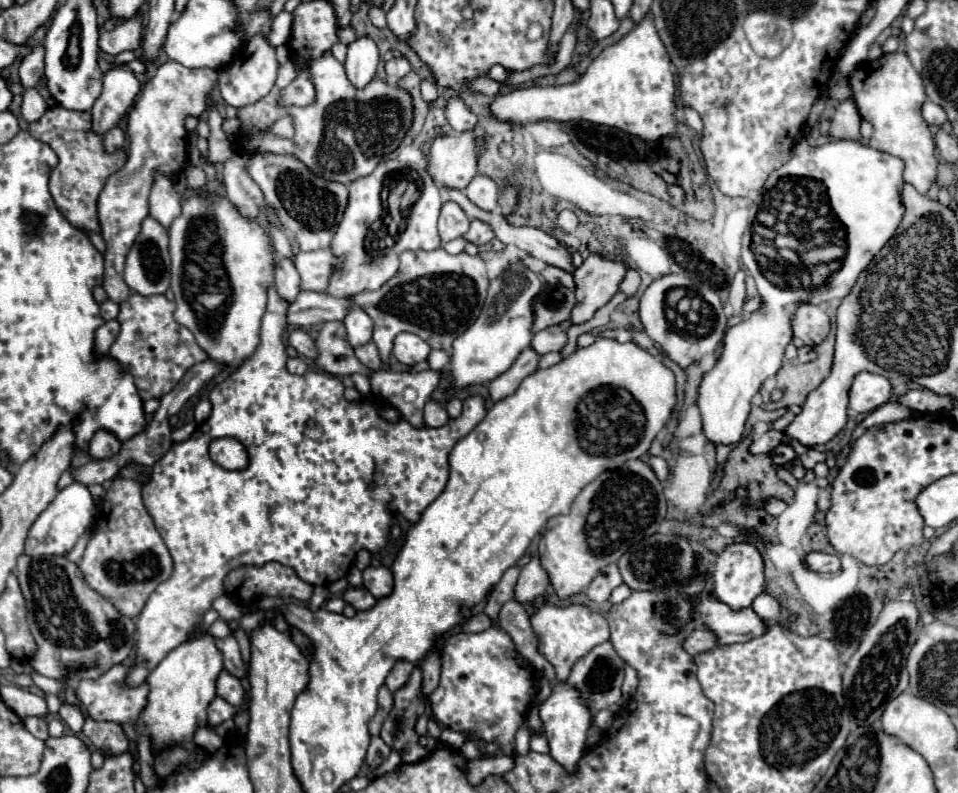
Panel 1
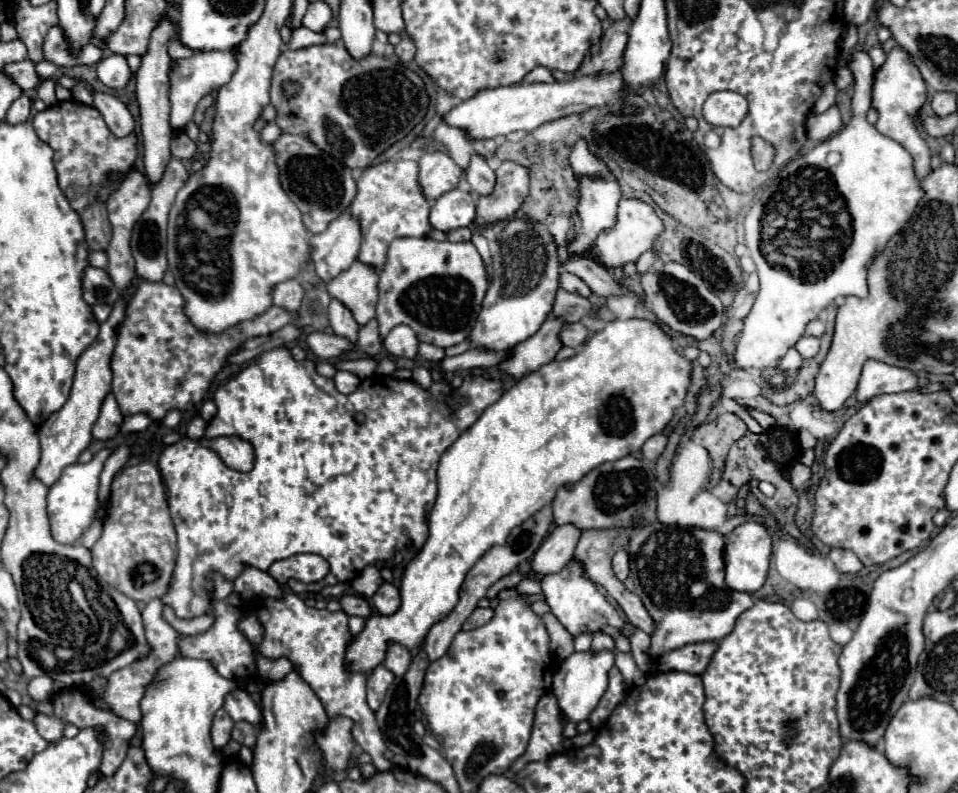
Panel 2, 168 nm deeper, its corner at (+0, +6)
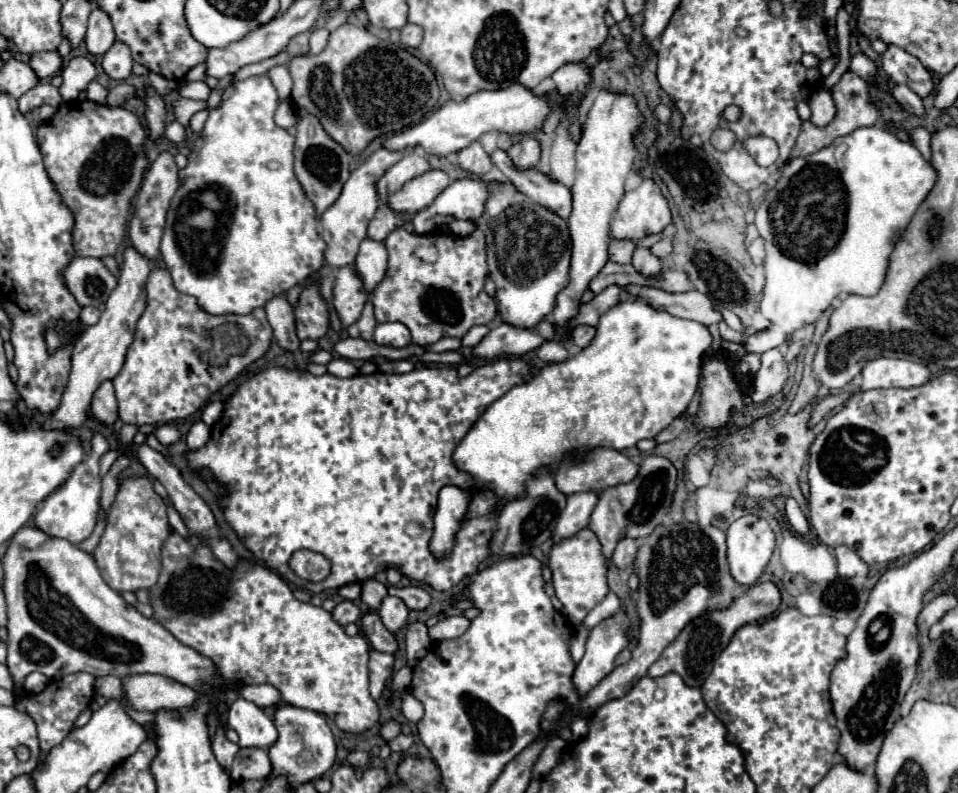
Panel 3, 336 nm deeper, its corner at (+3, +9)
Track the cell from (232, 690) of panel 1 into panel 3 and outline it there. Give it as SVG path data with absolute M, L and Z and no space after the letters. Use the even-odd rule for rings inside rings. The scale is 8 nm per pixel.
M236 699L230 705L228 725L238 733L240 747L258 747L268 751L278 739L278 731L272 719L246 699Z

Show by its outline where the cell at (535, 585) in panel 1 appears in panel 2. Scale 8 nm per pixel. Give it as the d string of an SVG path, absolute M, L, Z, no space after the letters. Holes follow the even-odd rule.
M571 524L555 528L539 546L535 556L531 558L531 572L533 576L547 576L557 574L563 566L573 558L575 544L579 540L579 530Z

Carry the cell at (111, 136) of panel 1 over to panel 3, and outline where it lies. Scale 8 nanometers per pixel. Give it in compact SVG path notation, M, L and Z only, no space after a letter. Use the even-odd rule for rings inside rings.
M126 83L116 85L114 89L108 91L108 105L110 105L110 107L118 107L118 105L122 105L126 99L130 99L132 95L134 95L134 85L126 85Z

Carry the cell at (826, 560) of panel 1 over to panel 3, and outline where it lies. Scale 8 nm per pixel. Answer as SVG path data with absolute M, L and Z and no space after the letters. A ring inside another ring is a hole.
M836 547L836 559L840 561L838 575L842 577L866 577L868 575L868 565L848 547Z

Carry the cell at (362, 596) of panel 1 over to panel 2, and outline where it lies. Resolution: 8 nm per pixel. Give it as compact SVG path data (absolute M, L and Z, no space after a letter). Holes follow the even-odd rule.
M345 594L339 598L341 606L343 606L343 612L349 614L349 616L363 616L367 618L371 614L371 606L367 602L365 596L359 596L359 594Z

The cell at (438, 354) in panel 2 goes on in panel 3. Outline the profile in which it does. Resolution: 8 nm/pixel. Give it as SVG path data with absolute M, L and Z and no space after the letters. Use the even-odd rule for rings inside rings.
M440 339L438 343L434 345L428 345L426 349L428 351L436 351L436 353L442 353L442 351L450 351L450 349L460 349L462 347L462 339Z

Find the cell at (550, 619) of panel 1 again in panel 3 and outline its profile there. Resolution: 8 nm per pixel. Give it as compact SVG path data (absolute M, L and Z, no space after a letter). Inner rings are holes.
M586 527L586 529L580 529L576 535L554 543L550 551L550 569L554 577L556 597L562 601L562 607L564 607L562 613L570 619L570 623L580 625L588 615L588 611L596 607L608 593L608 585L606 585L608 565L604 563L600 541Z

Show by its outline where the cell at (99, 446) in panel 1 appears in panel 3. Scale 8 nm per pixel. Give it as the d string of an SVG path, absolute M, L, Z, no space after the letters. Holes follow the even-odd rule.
M104 381L96 393L94 393L94 399L92 399L92 413L94 417L104 423L104 425L112 425L116 419L118 419L118 403L116 403L116 395L114 395L114 387L112 387L112 381Z

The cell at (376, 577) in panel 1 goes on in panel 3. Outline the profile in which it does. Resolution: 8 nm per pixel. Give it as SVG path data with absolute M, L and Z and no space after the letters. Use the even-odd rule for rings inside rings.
M386 597L378 609L378 615L390 633L398 633L406 625L408 607L400 597Z

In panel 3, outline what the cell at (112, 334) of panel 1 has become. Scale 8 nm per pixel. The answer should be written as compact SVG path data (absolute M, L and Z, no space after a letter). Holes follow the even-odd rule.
M126 247L118 285L112 291L112 295L108 297L106 309L102 311L100 321L92 327L84 327L84 331L78 335L78 339L74 343L70 379L68 379L60 407L44 423L46 429L78 429L86 421L86 411L92 403L94 391L100 387L102 381L114 379L118 375L118 371L122 369L124 355L134 339L136 319L140 319L140 315L144 313L144 307L146 307L144 283L146 283L150 271L152 271L150 259L144 259L144 255L140 255L134 247Z

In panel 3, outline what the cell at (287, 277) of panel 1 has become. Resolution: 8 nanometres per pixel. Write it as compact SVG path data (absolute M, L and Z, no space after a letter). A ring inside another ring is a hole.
M284 295L274 297L266 307L268 323L274 331L276 343L286 349L286 351L298 351L300 349L300 339L296 335L296 325L294 325L294 309L286 301Z

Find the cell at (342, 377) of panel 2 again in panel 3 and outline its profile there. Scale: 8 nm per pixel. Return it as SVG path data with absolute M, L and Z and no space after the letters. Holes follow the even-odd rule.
M336 357L328 363L328 373L336 375L336 377L354 377L358 373L356 365L350 363L348 359L342 359L342 357Z

